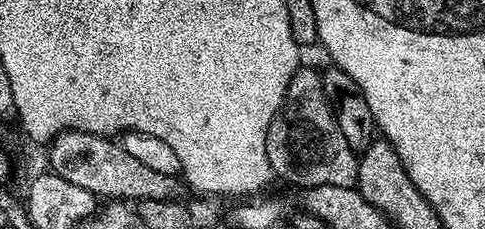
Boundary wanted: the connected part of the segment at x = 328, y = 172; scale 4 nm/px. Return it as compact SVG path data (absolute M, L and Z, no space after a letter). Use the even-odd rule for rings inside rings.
M301 67L289 79L283 106L273 119L265 139L272 174L291 185L328 185L352 187L359 179L359 157L356 150L345 143L341 127L337 127L335 110L329 94L323 90L323 75L317 68Z

